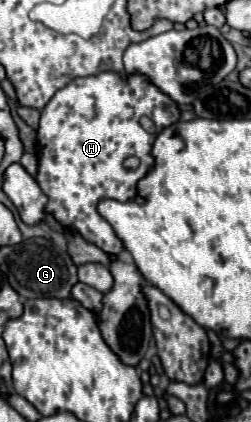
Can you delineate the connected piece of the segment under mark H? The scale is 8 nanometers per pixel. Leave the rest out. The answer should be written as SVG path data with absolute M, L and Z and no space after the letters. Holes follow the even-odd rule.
M115 72L75 78L61 88L41 112L37 129L37 182L49 198L45 212L53 214L63 226L75 228L85 240L107 254L119 254L123 244L113 228L99 216L97 202L103 198L121 202L135 198L137 202L143 202L137 196L137 182L153 166L151 146L155 136L143 130L139 122L141 116L151 118L155 128L161 130L179 120L179 108L167 94L147 82L145 76L133 74L125 80ZM129 156L141 160L135 170L123 166Z

